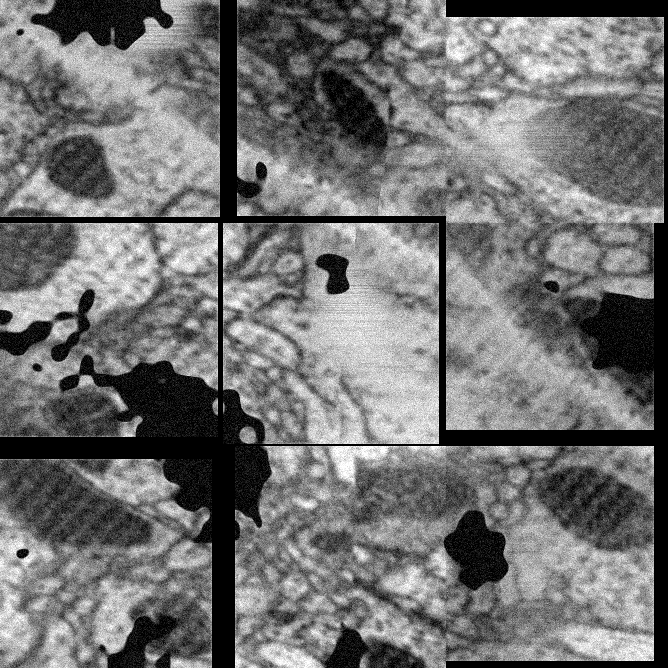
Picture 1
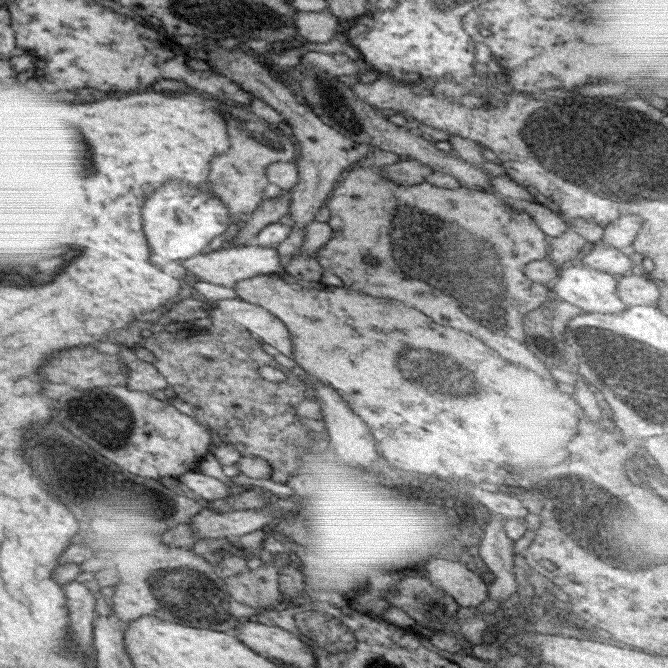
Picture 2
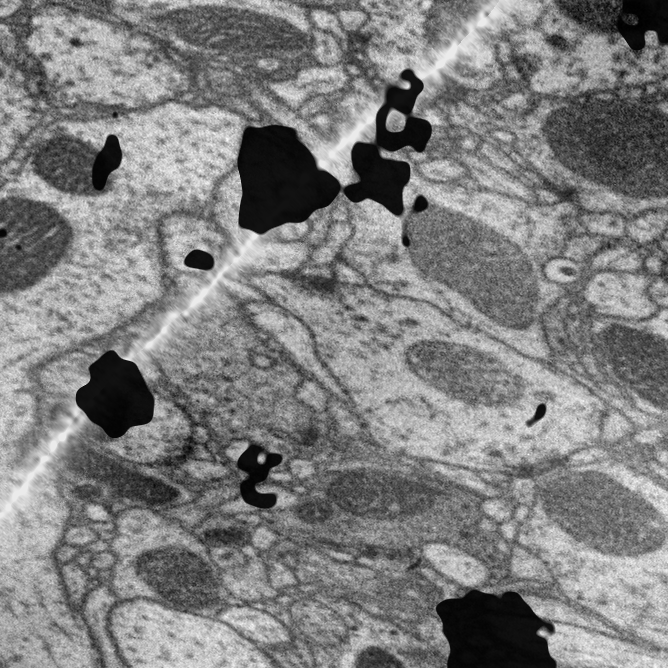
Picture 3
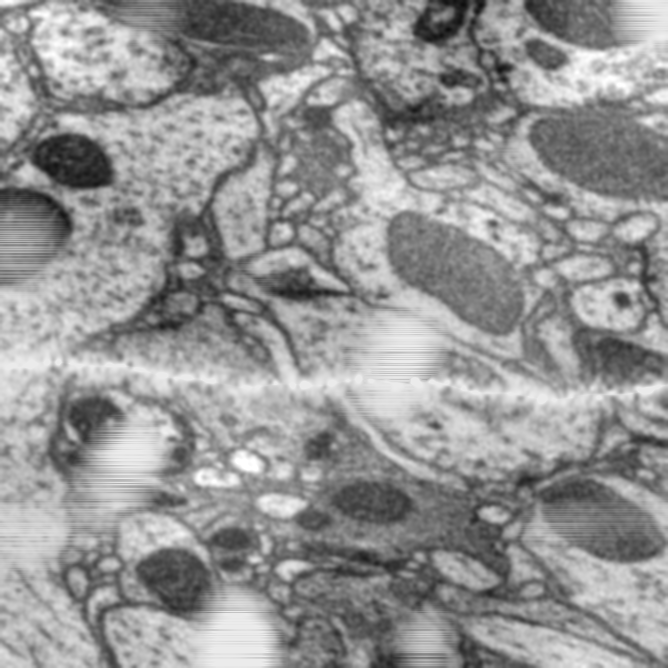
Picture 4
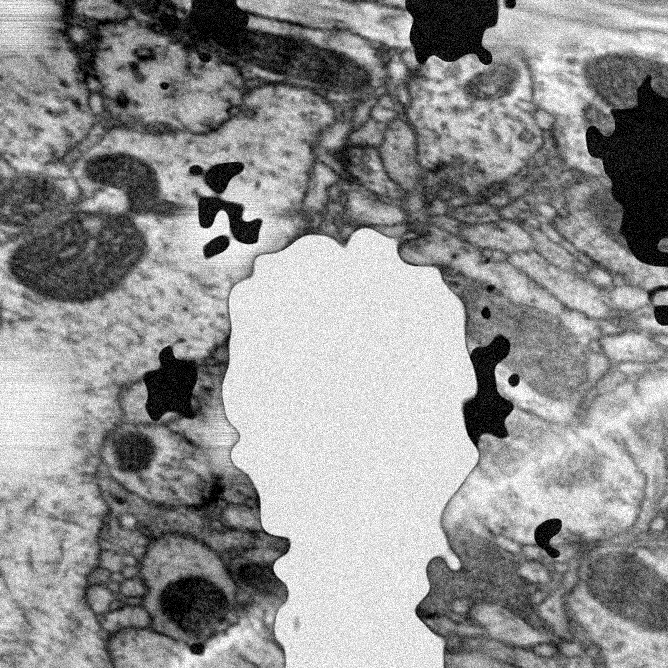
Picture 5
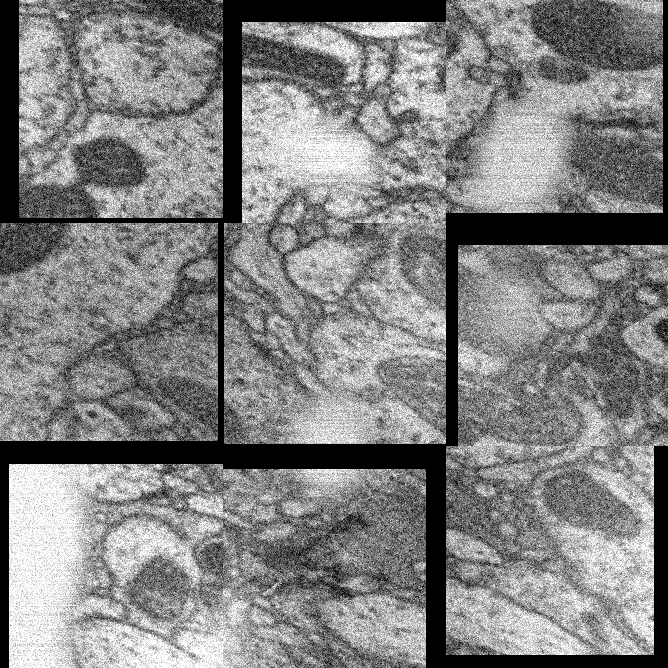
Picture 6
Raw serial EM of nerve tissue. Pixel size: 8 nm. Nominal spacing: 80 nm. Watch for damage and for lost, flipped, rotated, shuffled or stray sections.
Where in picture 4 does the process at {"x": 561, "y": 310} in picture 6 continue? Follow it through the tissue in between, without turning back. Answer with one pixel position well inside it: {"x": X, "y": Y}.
{"x": 582, "y": 266}

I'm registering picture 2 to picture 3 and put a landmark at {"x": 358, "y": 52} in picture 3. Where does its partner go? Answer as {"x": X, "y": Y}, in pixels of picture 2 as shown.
{"x": 350, "y": 37}

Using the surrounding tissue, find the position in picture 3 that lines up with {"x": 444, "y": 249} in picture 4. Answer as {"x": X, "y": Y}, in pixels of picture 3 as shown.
{"x": 460, "y": 241}

